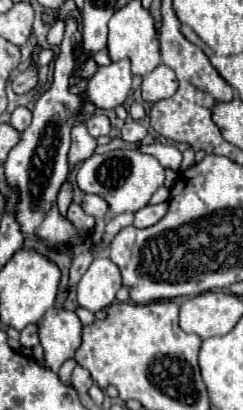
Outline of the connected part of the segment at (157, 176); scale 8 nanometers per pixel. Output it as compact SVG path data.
M112 150L84 160L84 164L78 168L76 184L80 190L104 198L114 214L136 212L146 206L152 194L164 184L164 168L154 156L142 154L138 150Z

